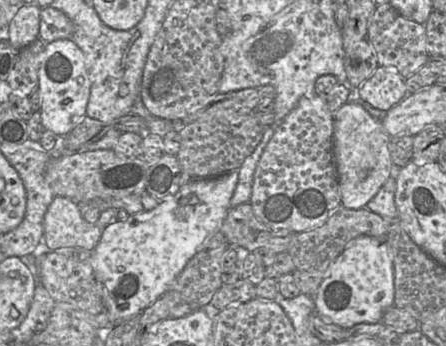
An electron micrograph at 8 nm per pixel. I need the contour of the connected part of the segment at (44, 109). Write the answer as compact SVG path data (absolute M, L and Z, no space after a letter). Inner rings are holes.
M72 39L47 43L41 55L38 77L43 127L57 136L66 136L86 117L90 80L83 52Z

